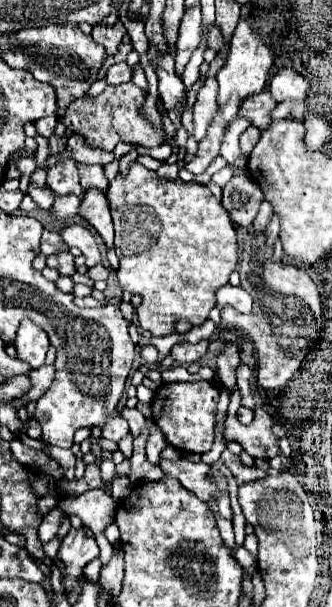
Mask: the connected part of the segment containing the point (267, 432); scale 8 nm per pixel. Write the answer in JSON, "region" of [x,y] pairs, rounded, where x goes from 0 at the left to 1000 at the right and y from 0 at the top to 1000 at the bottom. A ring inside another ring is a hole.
{"region":[[[705,638],[693,647],[693,671],[687,671],[687,690],[681,690],[681,723],[717,727],[729,740],[753,748],[765,756],[801,756],[807,740],[831,736],[837,750],[837,733],[831,720],[819,713],[819,687],[807,680],[771,680],[765,694],[753,700],[729,700],[711,690],[711,677],[723,671],[723,644]]]}

